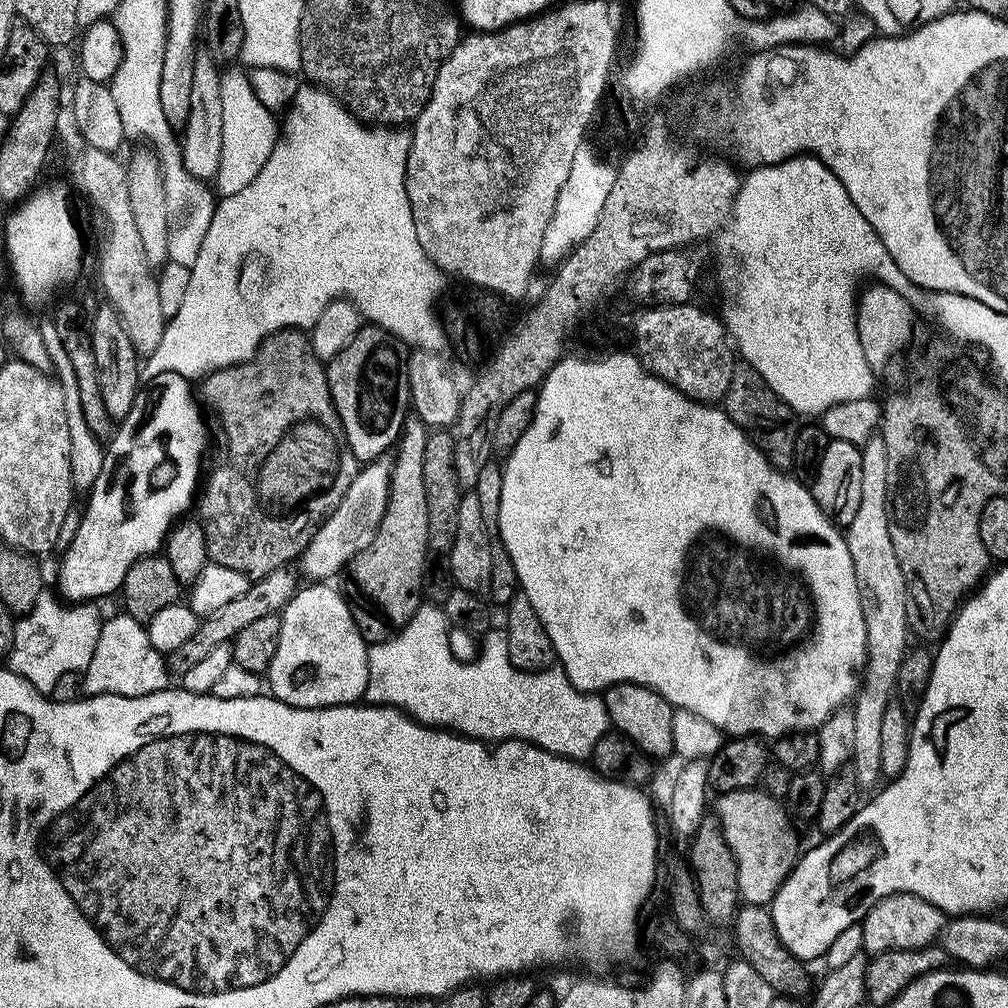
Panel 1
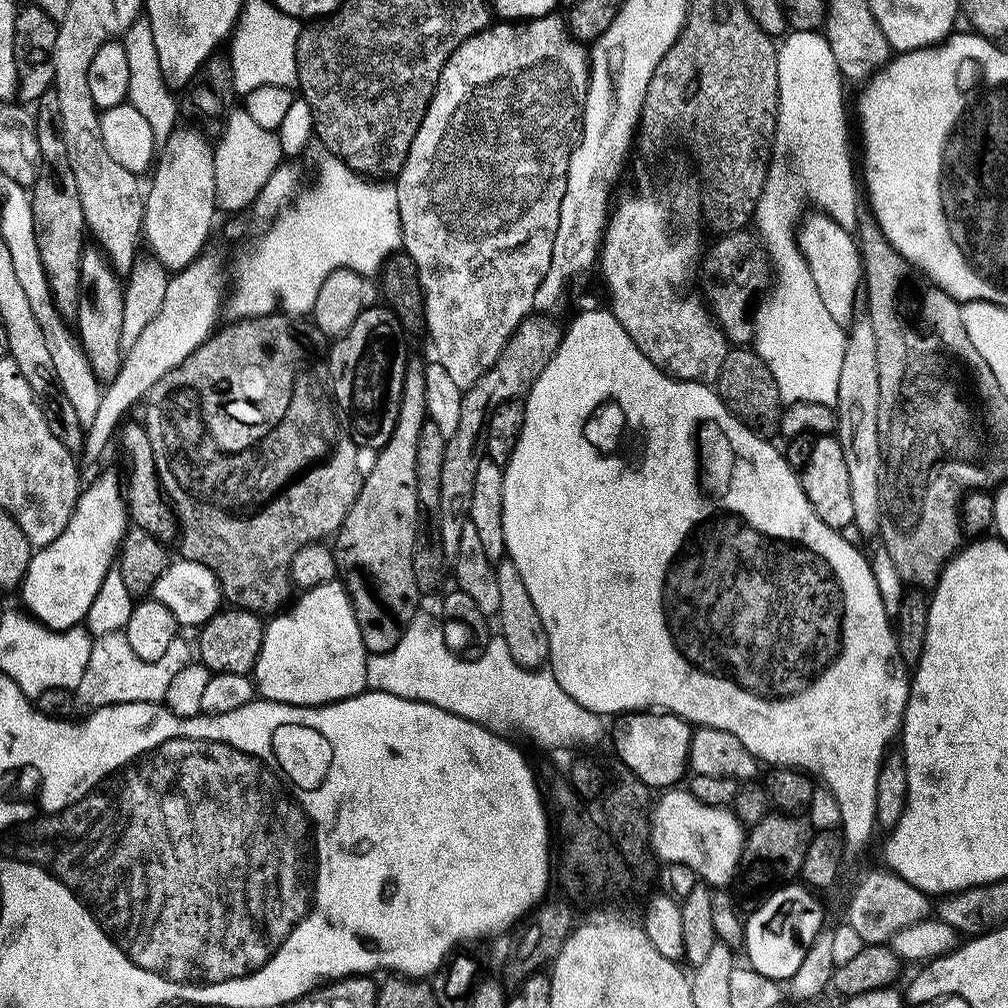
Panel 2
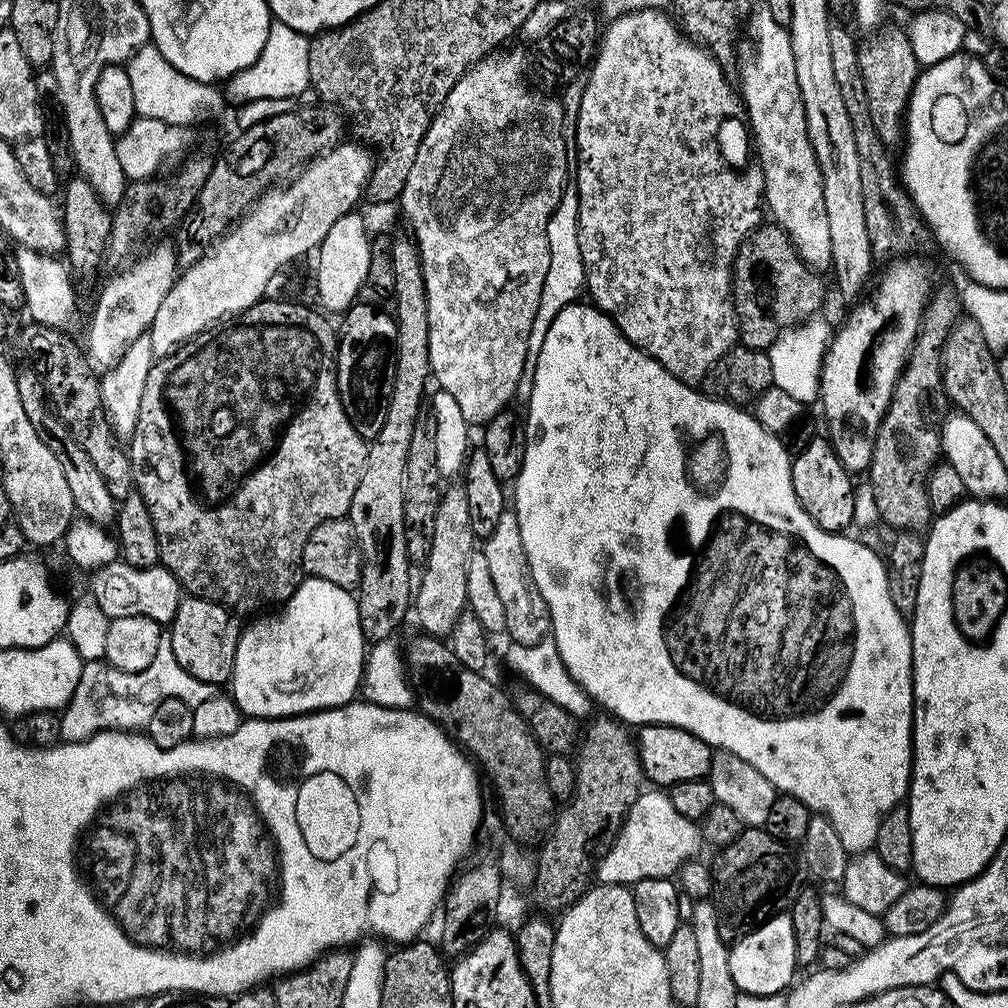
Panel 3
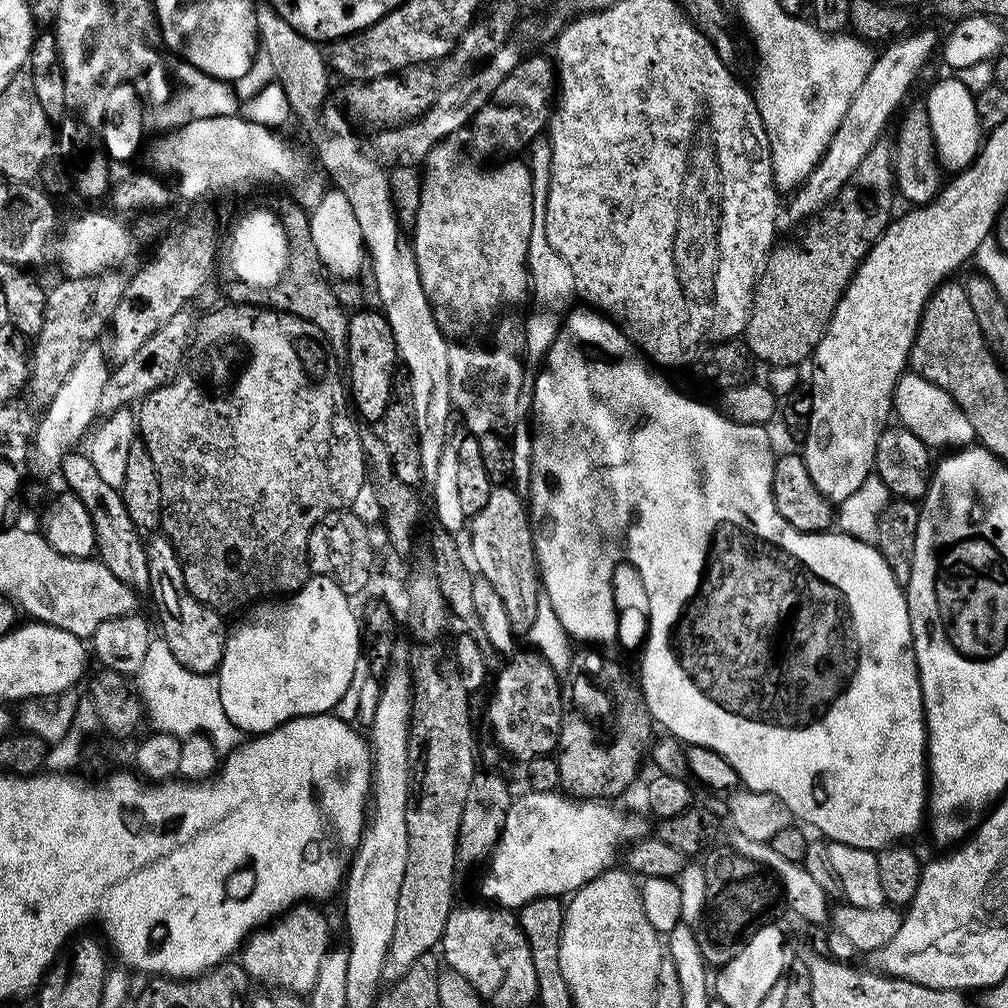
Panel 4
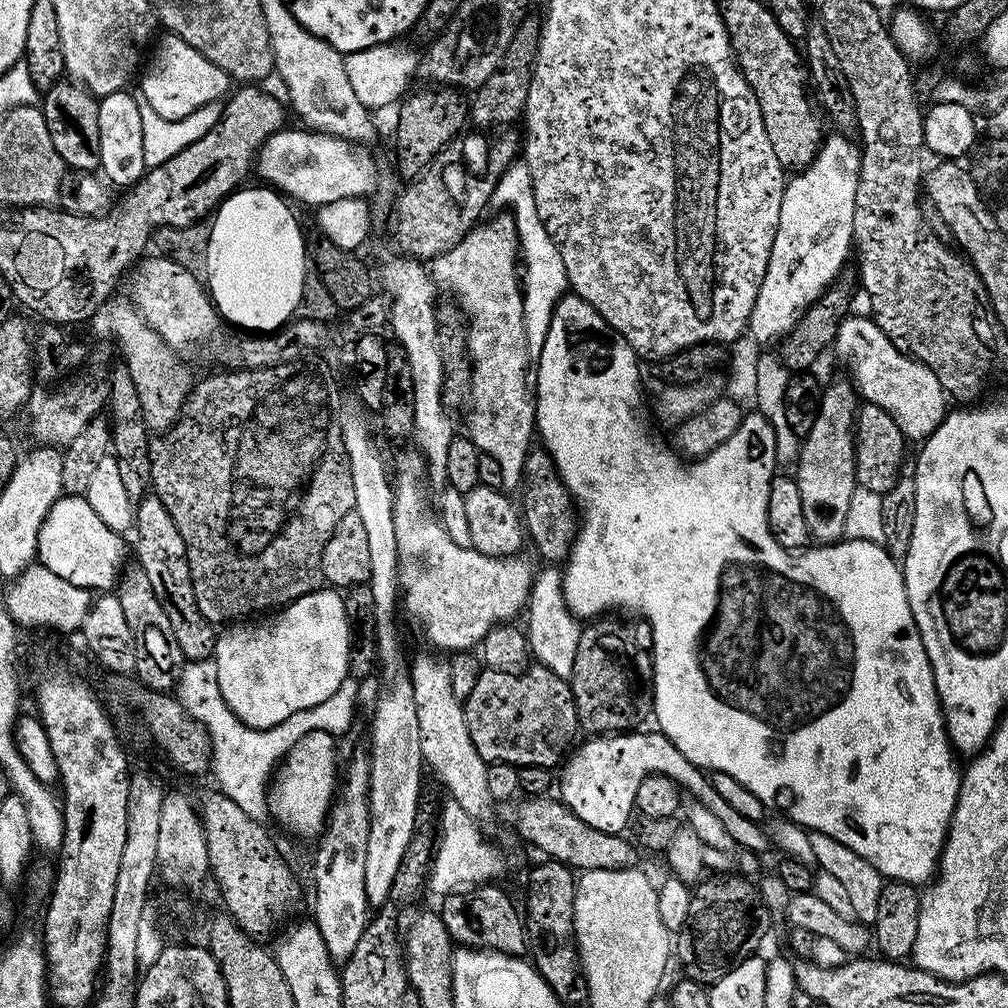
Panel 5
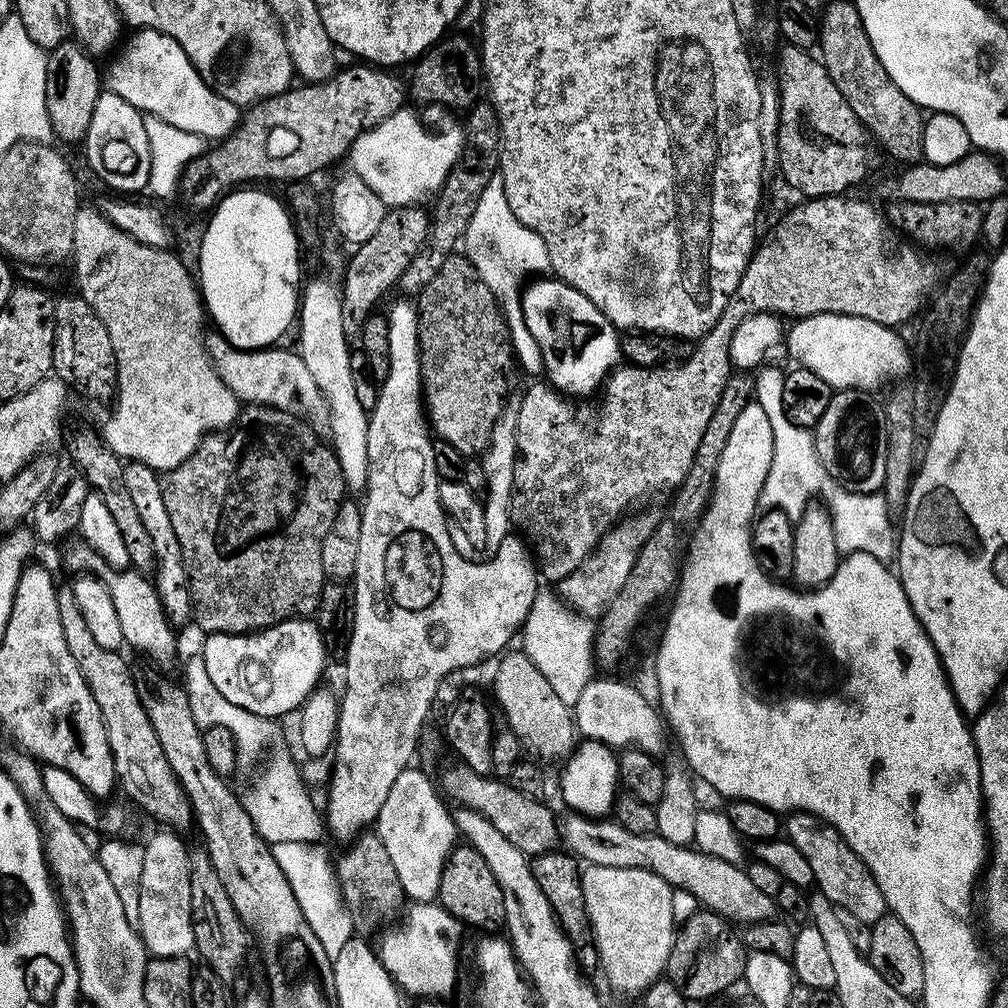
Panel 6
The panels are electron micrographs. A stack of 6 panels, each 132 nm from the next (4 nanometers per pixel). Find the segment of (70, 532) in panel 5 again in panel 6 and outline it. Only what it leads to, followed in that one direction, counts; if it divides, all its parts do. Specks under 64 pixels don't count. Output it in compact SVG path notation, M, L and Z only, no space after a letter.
M77 542L64 560L76 574L95 574L101 577L114 598L114 610L118 610L118 622L122 625L125 645L145 652L152 660L168 660L176 652L176 636L173 625L168 623L162 602L156 594L156 585L147 575L135 570L110 570L108 564L94 549L84 542Z

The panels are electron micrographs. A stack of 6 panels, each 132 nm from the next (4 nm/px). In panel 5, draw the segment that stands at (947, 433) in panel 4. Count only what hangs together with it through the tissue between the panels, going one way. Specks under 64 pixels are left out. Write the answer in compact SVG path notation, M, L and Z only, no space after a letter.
M852 314L840 323L834 341L834 352L846 363L852 364L851 379L857 393L865 401L882 406L882 410L886 410L886 414L894 418L898 430L902 430L905 441L923 442L943 422L946 415L944 387L927 366L902 354L894 346L894 342L886 338L875 320L864 316Z

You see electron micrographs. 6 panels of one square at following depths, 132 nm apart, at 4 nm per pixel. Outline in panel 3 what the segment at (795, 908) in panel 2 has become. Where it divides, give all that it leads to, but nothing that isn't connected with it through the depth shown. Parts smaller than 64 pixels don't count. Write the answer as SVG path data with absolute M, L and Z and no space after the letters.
M788 914L780 915L769 916L728 949L731 977L745 996L779 996L793 983L792 975L798 972L794 926Z

